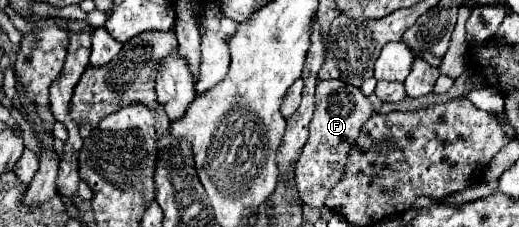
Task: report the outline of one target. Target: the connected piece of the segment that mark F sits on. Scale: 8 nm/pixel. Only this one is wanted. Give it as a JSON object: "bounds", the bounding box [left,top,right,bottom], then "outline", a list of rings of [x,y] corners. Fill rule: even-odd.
{"bounds":[295,81,373,207],"outline":[[[319,81],[315,93],[315,113],[309,123],[309,139],[303,147],[303,153],[295,165],[295,181],[299,195],[305,205],[321,207],[329,189],[341,179],[343,165],[351,143],[357,139],[363,123],[373,115],[369,99],[361,89],[351,87],[343,81]]]}

